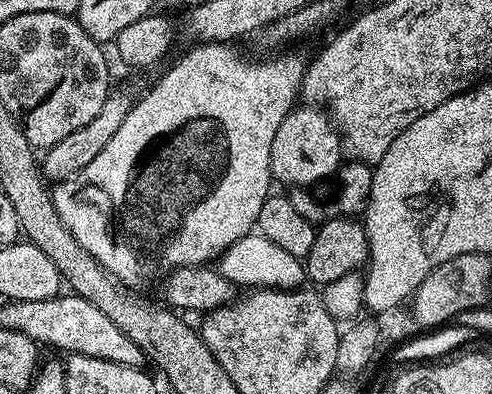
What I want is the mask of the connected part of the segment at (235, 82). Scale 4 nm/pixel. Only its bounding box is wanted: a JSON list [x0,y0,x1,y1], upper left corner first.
[51,42,307,288]

